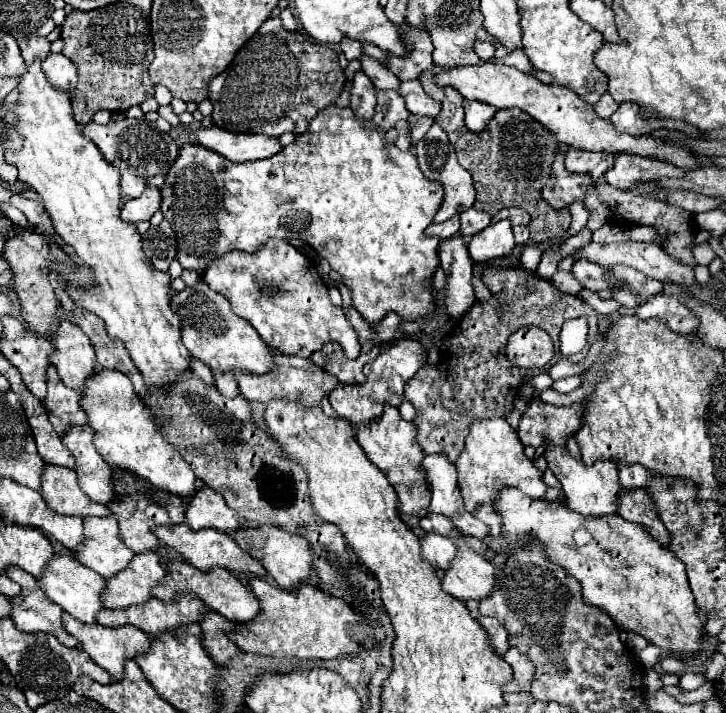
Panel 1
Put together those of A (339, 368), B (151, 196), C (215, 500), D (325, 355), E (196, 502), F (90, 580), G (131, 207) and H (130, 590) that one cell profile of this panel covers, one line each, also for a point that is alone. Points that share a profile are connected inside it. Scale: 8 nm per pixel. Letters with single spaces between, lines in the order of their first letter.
A D
B G
C E
F
H

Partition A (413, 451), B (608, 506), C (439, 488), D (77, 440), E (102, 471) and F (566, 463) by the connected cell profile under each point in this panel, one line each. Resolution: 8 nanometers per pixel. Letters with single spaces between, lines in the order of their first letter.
A
B F
C
D E

